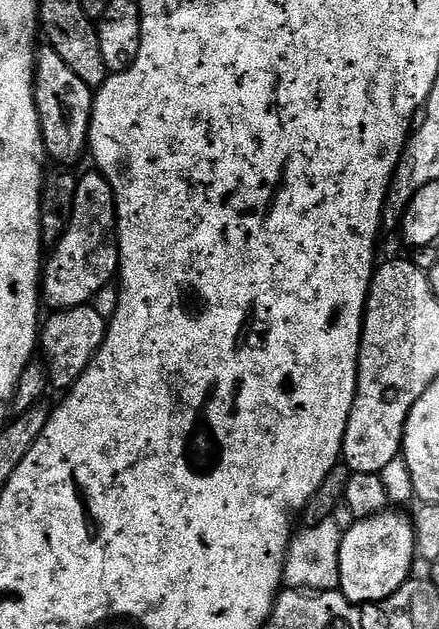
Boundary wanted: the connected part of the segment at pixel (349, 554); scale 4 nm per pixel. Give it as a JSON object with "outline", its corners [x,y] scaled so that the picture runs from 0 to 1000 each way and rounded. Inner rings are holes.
{"outline":[[[856,817],[850,824],[825,824],[804,828],[802,838],[781,844],[774,859],[774,928],[772,940],[804,960],[859,959],[879,954],[891,944],[909,946],[923,924],[934,919],[938,887],[950,886],[945,849],[934,841],[927,822],[902,817],[884,824],[875,817]]]}

